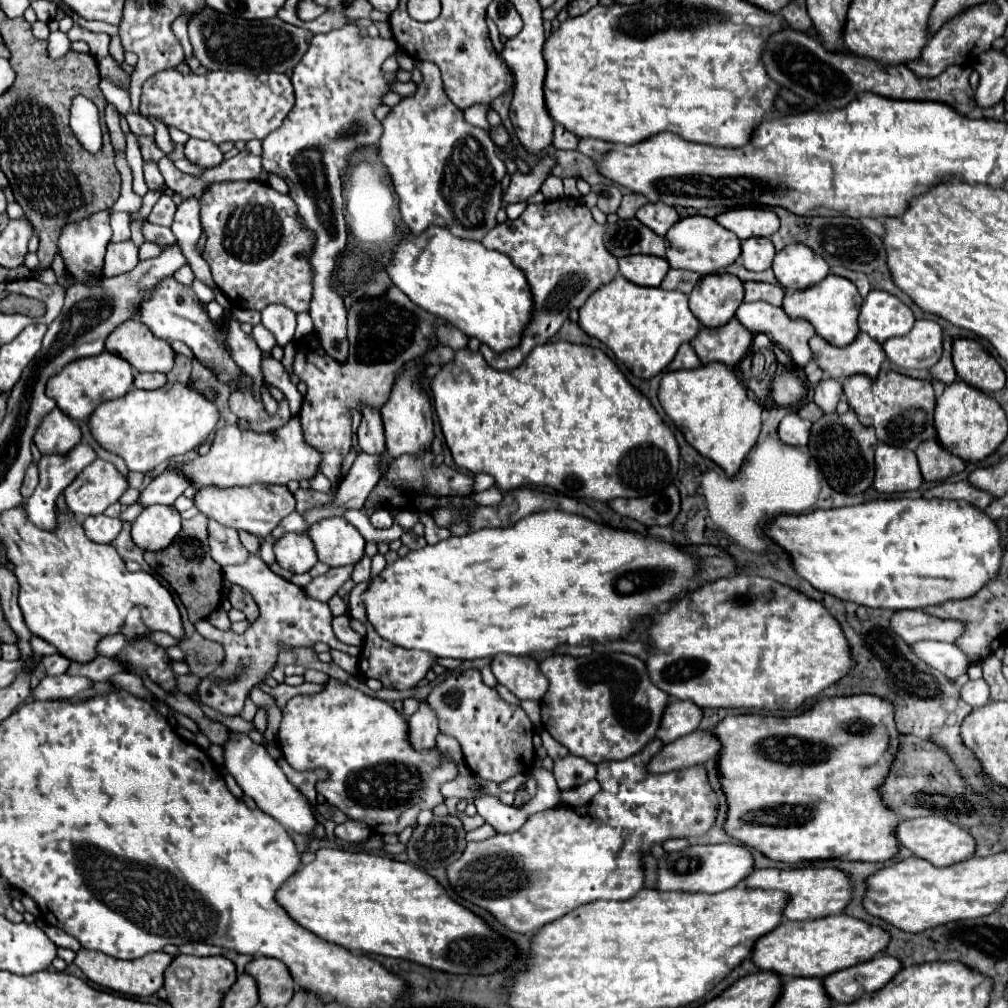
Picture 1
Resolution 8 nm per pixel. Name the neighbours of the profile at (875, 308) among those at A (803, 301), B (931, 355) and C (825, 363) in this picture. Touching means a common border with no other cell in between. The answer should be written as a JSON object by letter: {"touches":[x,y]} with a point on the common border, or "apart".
{"A":{"touches":[858,315]},"B":{"touches":[900,335]},"C":{"touches":[870,336]}}

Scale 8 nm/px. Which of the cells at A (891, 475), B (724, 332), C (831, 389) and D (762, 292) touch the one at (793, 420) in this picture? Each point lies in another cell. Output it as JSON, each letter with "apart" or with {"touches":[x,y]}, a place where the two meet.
{"A":"apart","B":"apart","C":"apart","D":"apart"}

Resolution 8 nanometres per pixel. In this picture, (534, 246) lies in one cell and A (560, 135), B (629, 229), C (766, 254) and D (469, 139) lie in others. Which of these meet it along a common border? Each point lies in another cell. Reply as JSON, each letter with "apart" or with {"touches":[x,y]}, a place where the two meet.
{"A":"apart","B":{"touches":[606,247]},"C":"apart","D":{"touches":[489,231]}}

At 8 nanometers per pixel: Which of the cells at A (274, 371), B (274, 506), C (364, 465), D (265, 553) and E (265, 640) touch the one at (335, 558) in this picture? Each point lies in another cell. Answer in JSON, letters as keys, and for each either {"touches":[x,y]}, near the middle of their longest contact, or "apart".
{"A":"apart","B":"apart","C":{"touches":[324,519]},"D":"apart","E":"apart"}

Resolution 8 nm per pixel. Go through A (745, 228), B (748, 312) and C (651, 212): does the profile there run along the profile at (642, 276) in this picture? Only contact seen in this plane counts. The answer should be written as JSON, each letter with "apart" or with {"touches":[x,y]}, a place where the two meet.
{"A":"apart","B":"apart","C":"apart"}

